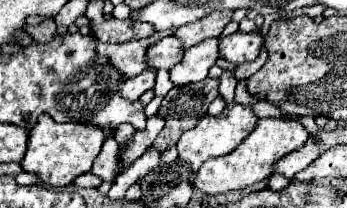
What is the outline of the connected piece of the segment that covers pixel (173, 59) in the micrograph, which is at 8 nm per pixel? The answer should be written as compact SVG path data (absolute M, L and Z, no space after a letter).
M176 36L162 38L158 46L152 46L152 52L148 52L148 66L150 68L166 68L170 70L176 66L184 56L184 44Z

